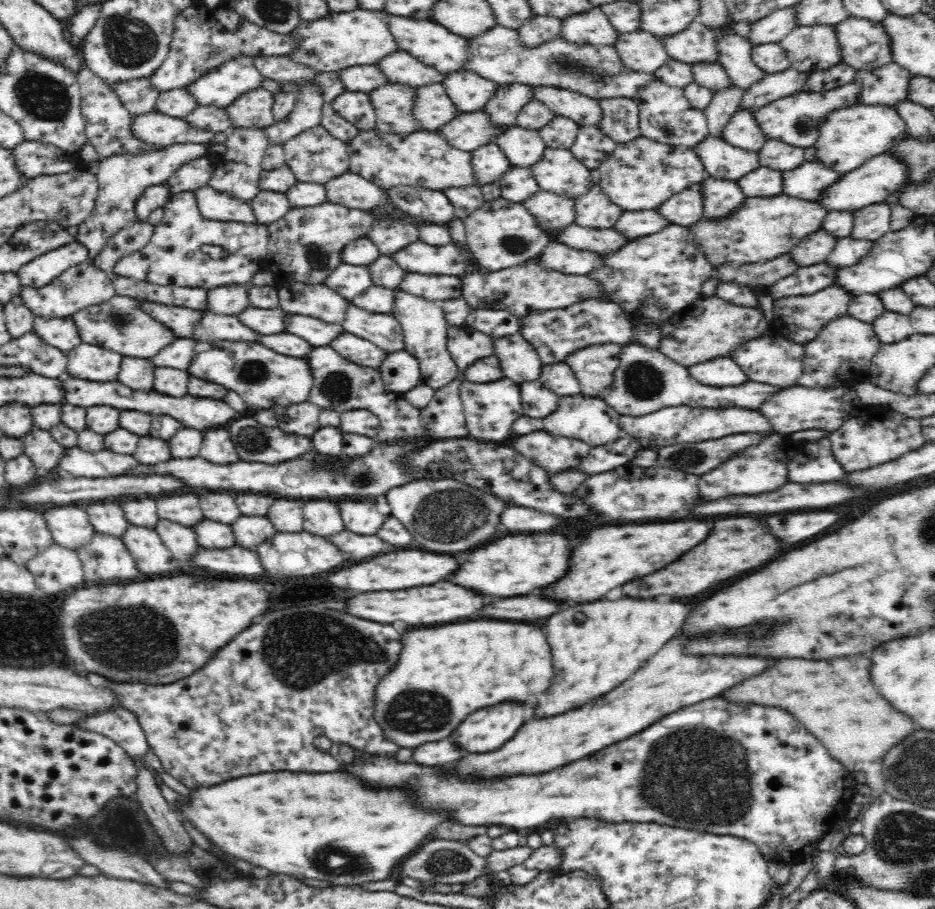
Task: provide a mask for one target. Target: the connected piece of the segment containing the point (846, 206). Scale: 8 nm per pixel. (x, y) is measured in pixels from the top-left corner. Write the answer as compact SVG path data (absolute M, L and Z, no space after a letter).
M882 153L870 158L868 162L862 163L860 168L834 180L833 184L826 188L820 197L816 198L816 201L828 209L828 212L836 210L853 213L865 206L884 202L891 193L897 192L903 186L903 181L909 182L907 167L903 166L903 163L899 162L894 155Z

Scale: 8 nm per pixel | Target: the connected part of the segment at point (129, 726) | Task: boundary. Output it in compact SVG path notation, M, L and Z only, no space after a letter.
M127 709L104 711L96 715L85 716L74 725L78 729L102 734L112 739L134 758L150 750L138 717Z

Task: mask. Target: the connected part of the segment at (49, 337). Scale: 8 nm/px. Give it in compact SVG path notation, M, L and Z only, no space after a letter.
M35 317L33 331L42 339L58 350L72 350L82 344L78 327L72 317L64 318L44 318Z

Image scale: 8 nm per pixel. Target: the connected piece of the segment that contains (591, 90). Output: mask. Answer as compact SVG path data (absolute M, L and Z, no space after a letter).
M500 25L493 26L466 41L468 41L468 50L466 50L468 58L461 70L474 71L497 85L524 83L531 87L556 86L594 99L633 98L642 86L646 86L652 78L655 78L653 73L648 74L626 68L620 61L614 45L599 47L576 45L558 36L537 47L524 47L518 39L516 29Z

